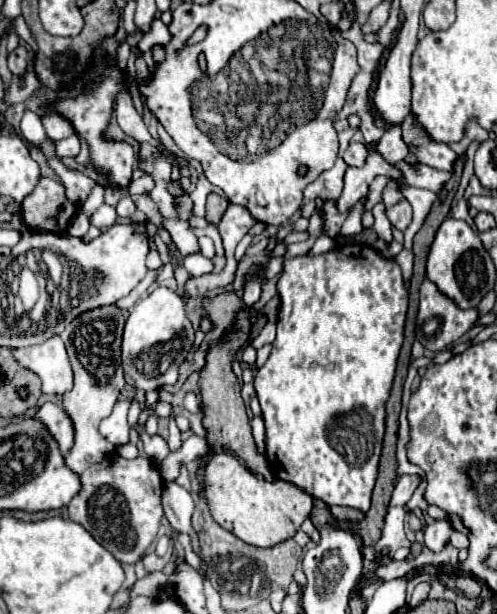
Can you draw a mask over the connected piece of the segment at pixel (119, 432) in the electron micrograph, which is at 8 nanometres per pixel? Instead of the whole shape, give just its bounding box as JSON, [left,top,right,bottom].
[100,399,130,445]

